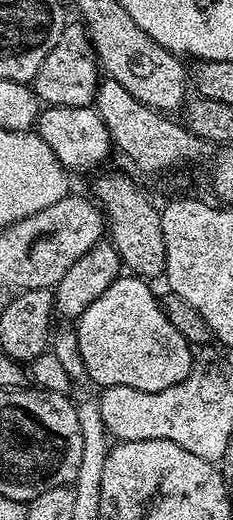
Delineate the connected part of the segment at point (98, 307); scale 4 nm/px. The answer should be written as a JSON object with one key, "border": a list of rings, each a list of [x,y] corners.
{"border":[[[120,277],[79,316],[77,334],[80,355],[91,383],[99,383],[100,388],[164,391],[180,383],[191,371],[192,344],[181,337],[177,329],[173,329],[151,287],[150,282],[138,277]]]}

